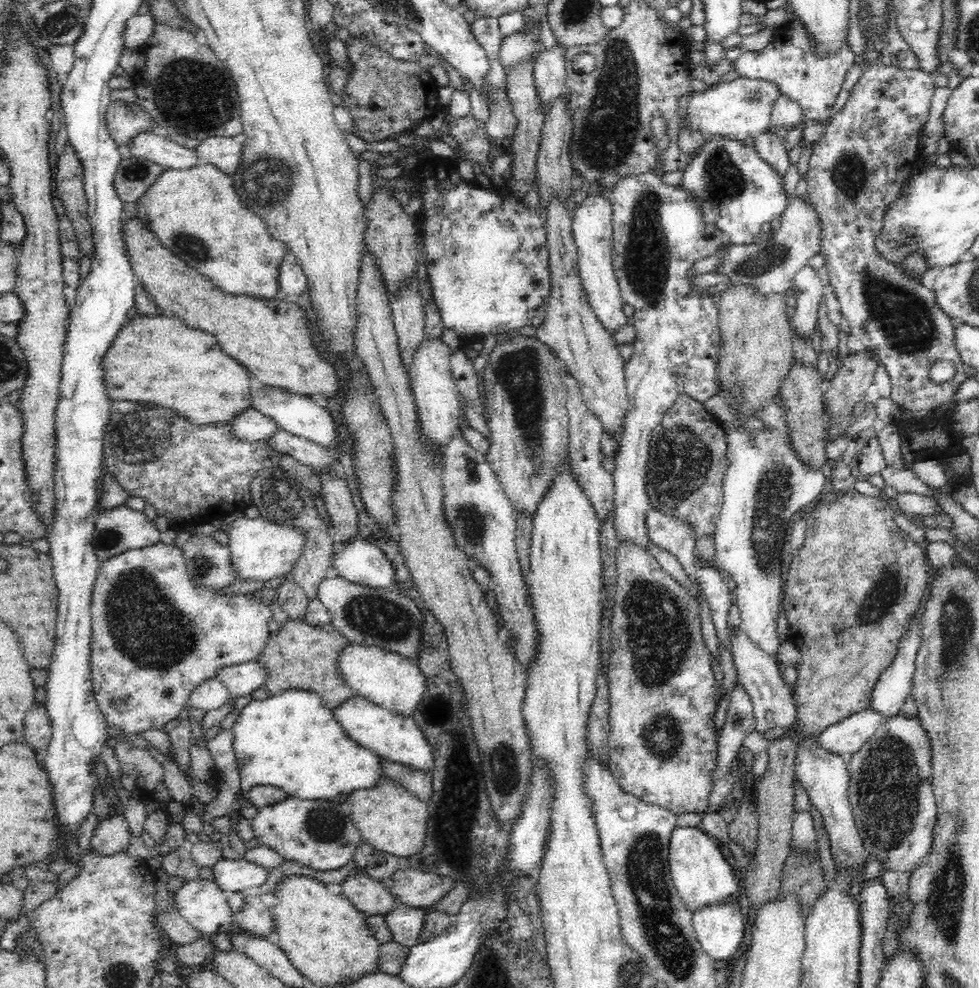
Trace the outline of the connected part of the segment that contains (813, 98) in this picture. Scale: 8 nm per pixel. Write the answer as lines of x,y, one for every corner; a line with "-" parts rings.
796,20
776,28
773,39
760,51
746,51
734,61
732,68
740,77
764,79
772,81
780,87
782,95
800,105
806,120
814,122
827,122
832,112
832,106
848,70
857,63
857,55
850,49
847,42
840,46
836,54
830,56
818,56
813,47
815,42
809,37
805,26

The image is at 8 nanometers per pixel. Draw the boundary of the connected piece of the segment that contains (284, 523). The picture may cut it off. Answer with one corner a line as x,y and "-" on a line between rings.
241,513
222,518
229,524
227,534
233,568
236,568
238,582
254,580
266,582
272,578
288,576
296,559
306,546
305,529
297,528
287,519
272,521
266,517
247,518

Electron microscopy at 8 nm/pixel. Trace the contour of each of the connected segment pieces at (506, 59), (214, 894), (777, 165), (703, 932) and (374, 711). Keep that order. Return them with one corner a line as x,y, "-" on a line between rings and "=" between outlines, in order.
536,21
525,31
518,29
501,41
498,59
506,72
529,61
534,64
537,62
538,56
546,50
540,41
540,29
540,21
=
190,880
176,890
175,908
191,927
204,935
228,933
236,926
228,896
214,881
=
768,126
766,132
755,136
753,148
764,162
774,168
780,176
784,176
788,172
788,166
790,166
788,152
782,145
784,138
772,133
770,129
771,126
=
718,903
694,911
693,929
701,947
716,960
731,960
740,949
746,919
738,903
=
354,695
340,707
333,708
334,716
350,740
377,753
394,763
404,764
414,770
431,773
434,768
434,750
424,738
424,732
418,728
412,717
397,715
384,707
374,704
366,697

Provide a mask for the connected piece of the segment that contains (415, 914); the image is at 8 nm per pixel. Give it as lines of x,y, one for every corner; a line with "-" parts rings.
399,903
394,910
384,915
391,932
391,940
408,948
416,946
426,915
425,909

